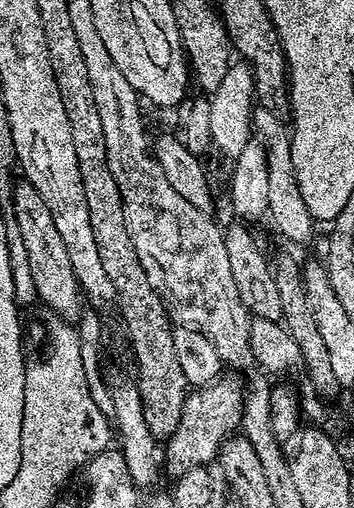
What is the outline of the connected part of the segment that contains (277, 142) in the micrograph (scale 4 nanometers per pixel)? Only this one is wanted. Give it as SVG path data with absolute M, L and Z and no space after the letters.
M258 107L252 115L252 131L256 139L264 145L266 170L268 175L268 219L293 244L305 244L313 236L315 221L303 202L293 161L293 142L286 122L280 121L270 111Z

